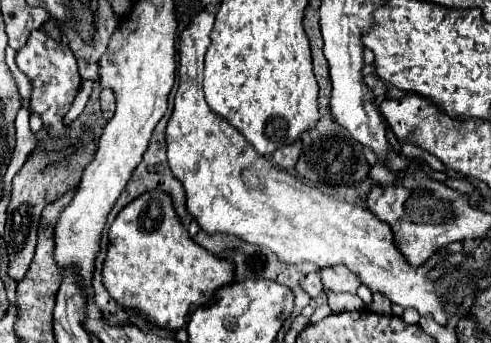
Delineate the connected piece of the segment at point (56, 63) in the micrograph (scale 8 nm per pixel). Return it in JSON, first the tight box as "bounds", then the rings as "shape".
{"bounds":[17,29,81,137],"shape":[[[41,29],[33,31],[25,43],[25,47],[17,53],[17,67],[33,81],[33,93],[31,93],[31,111],[39,113],[43,119],[43,127],[49,127],[51,137],[65,135],[63,117],[69,111],[79,87],[81,77],[77,73],[77,61],[71,53],[71,49],[65,43],[53,41],[47,37]]]}

